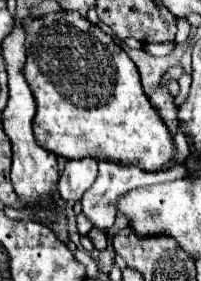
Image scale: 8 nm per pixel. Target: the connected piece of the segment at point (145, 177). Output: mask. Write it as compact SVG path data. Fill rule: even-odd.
M99 162L99 176L97 176L95 184L81 198L83 214L93 222L95 228L109 230L115 222L115 216L117 216L117 198L123 198L129 190L135 190L139 186L149 186L149 184L175 180L175 178L181 178L183 174L185 174L183 166L175 166L175 168L171 168L167 172L161 172L161 174L147 174L147 172L141 172L137 166L121 166L121 164L113 164L113 162Z

